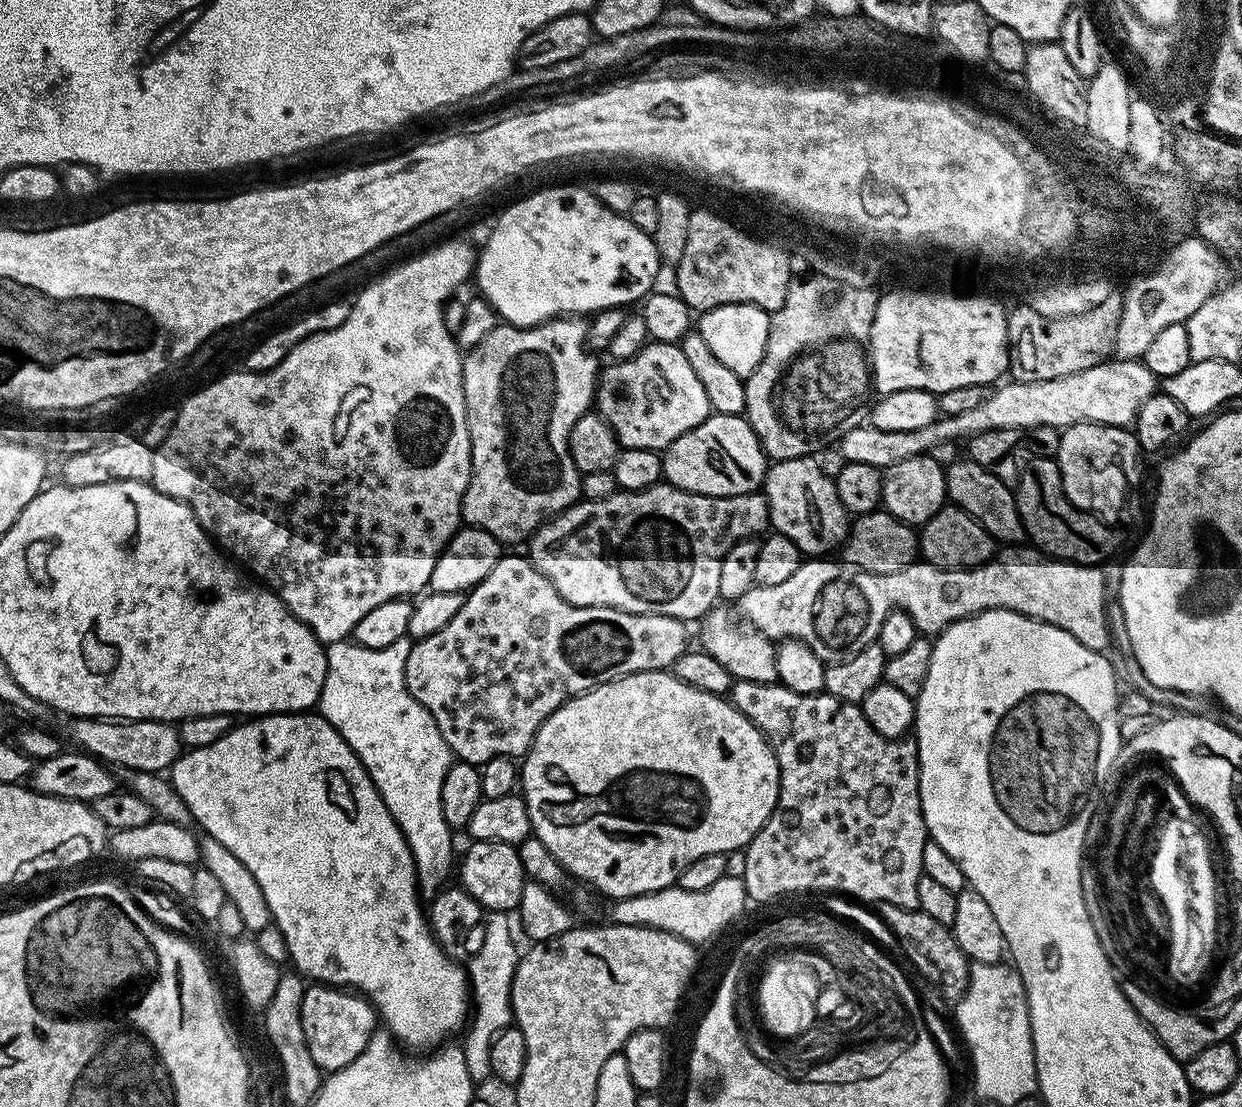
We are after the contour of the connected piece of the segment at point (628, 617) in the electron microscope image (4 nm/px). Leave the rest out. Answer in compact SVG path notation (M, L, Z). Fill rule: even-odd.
M504 554L494 566L494 570L490 570L490 574L486 574L486 578L482 578L482 582L465 595L462 610L458 610L458 614L454 614L454 618L450 618L450 622L446 622L446 626L442 626L442 630L438 630L438 634L430 634L413 643L410 654L406 658L404 677L410 694L422 706L426 706L426 710L430 710L438 730L442 730L442 738L446 738L446 742L452 748L453 757L465 764L482 766L486 762L490 762L490 758L498 758L499 756L523 758L527 756L528 747L534 742L534 738L540 727L546 722L546 718L550 718L550 714L554 714L554 710L558 710L572 697L581 696L591 688L597 688L600 684L622 678L626 674L671 669L675 665L676 659L689 651L688 628L689 625L685 621L662 614L630 614L626 610L607 608L597 604L594 606L574 606L570 602L566 602L562 598L562 594L558 594L558 590L550 582L550 578L546 578L546 574L542 574L534 567L527 555L508 556L508 554Z

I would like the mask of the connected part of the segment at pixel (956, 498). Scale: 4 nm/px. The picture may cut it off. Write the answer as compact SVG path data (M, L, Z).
M958 458L947 465L944 477L948 500L973 516L991 534L993 541L1004 546L1020 546L1025 543L1024 523L1018 514L1015 491L1009 485L1003 484L998 477L990 474L990 470L978 466L978 462L967 458Z

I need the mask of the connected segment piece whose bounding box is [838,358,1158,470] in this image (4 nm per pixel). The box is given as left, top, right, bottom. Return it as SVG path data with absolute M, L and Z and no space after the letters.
M1108 358L1090 370L1078 370L1078 374L1066 374L1046 382L1007 383L1001 383L992 396L976 409L953 416L941 415L930 422L930 426L922 426L918 430L878 430L871 426L855 428L838 441L838 449L847 463L865 464L883 470L898 462L906 462L906 458L931 453L938 442L960 442L960 439L963 441L986 430L1034 426L1063 430L1072 424L1109 424L1115 428L1128 428L1135 425L1142 402L1158 392L1158 378L1143 362L1119 358Z

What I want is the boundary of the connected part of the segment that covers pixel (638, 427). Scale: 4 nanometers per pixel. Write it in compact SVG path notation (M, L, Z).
M650 342L638 354L634 354L634 358L629 360L618 360L609 363L609 368L599 373L596 381L596 398L594 401L595 411L600 413L606 423L612 427L617 440L620 441L624 448L651 448L653 450L667 449L682 434L686 434L690 430L694 430L700 423L707 420L710 415L708 399L706 398L706 390L702 390L702 382L698 382L698 378L694 375L694 369L690 367L690 362L686 362L686 354L680 344L657 344Z

